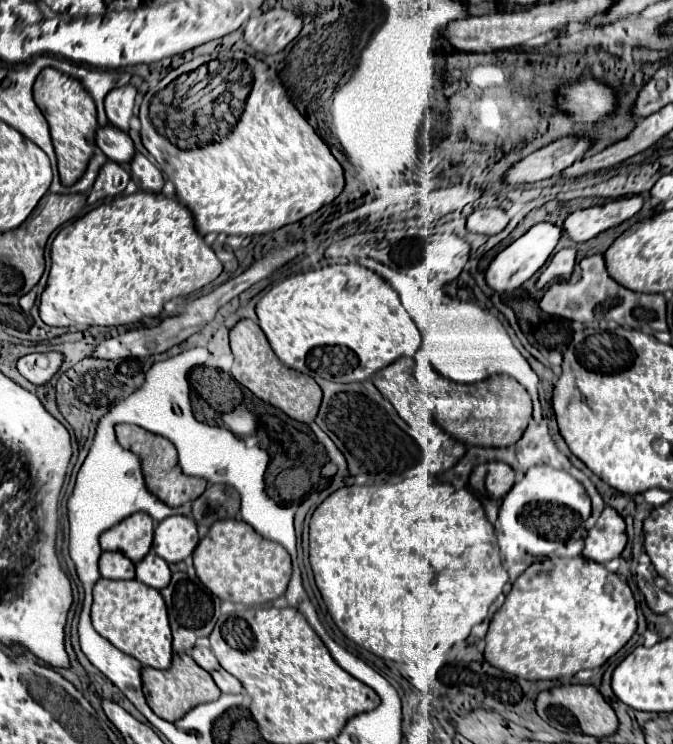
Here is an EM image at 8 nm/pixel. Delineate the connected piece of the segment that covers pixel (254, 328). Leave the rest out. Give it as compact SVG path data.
M241 319L229 333L231 351L235 355L235 363L231 369L231 375L235 381L239 381L243 387L247 387L255 397L271 403L273 407L279 407L283 413L287 413L291 419L301 423L313 423L319 405L321 405L321 389L319 385L295 369L285 367L277 355L271 351L267 337L263 335L261 327L251 319Z

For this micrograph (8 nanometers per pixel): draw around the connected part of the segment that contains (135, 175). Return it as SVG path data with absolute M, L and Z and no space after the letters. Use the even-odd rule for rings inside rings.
M135 153L133 161L131 161L131 179L137 183L137 187L141 191L159 193L163 187L161 171L143 153Z

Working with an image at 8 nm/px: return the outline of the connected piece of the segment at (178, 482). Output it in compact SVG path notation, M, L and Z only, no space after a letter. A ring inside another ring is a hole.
M115 425L115 435L117 435L117 441L123 449L129 449L133 451L139 459L141 459L141 471L143 471L143 477L145 477L145 485L147 489L157 497L161 499L165 505L169 507L179 507L187 501L195 501L207 487L207 481L205 479L199 479L199 477L189 477L181 471L179 463L177 463L177 451L175 451L175 445L171 445L169 439L165 437L159 437L155 433L149 433L137 425Z

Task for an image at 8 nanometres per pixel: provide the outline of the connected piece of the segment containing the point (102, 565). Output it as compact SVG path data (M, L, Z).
M103 553L99 559L99 573L107 579L133 579L135 565L121 553Z

